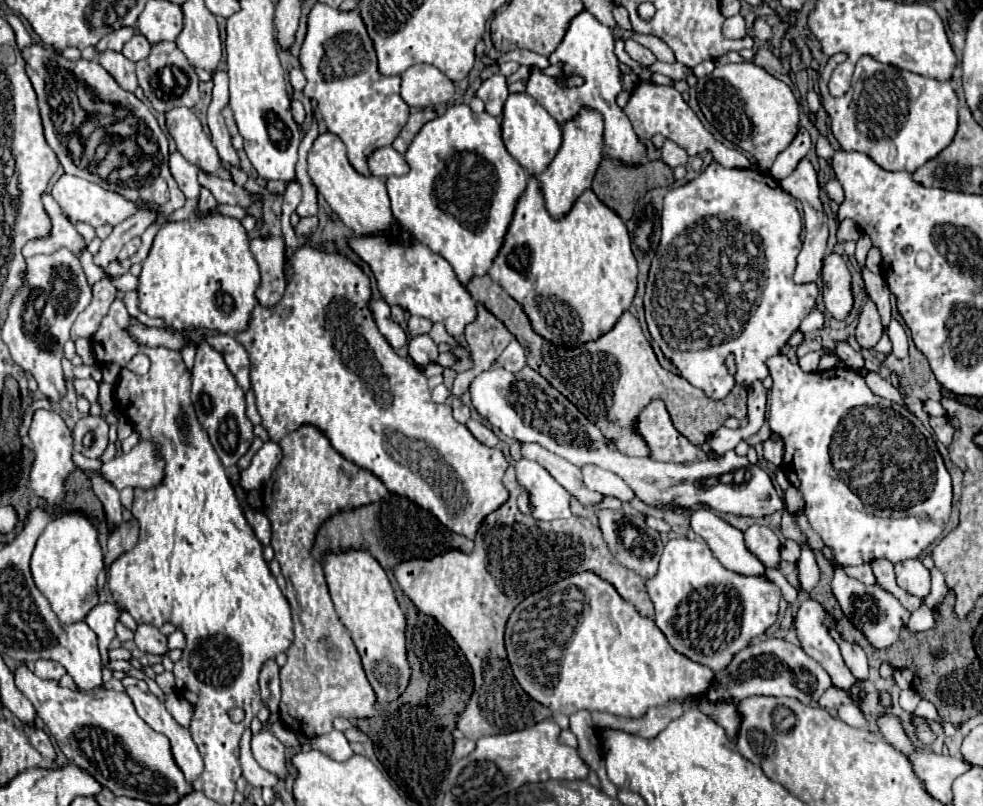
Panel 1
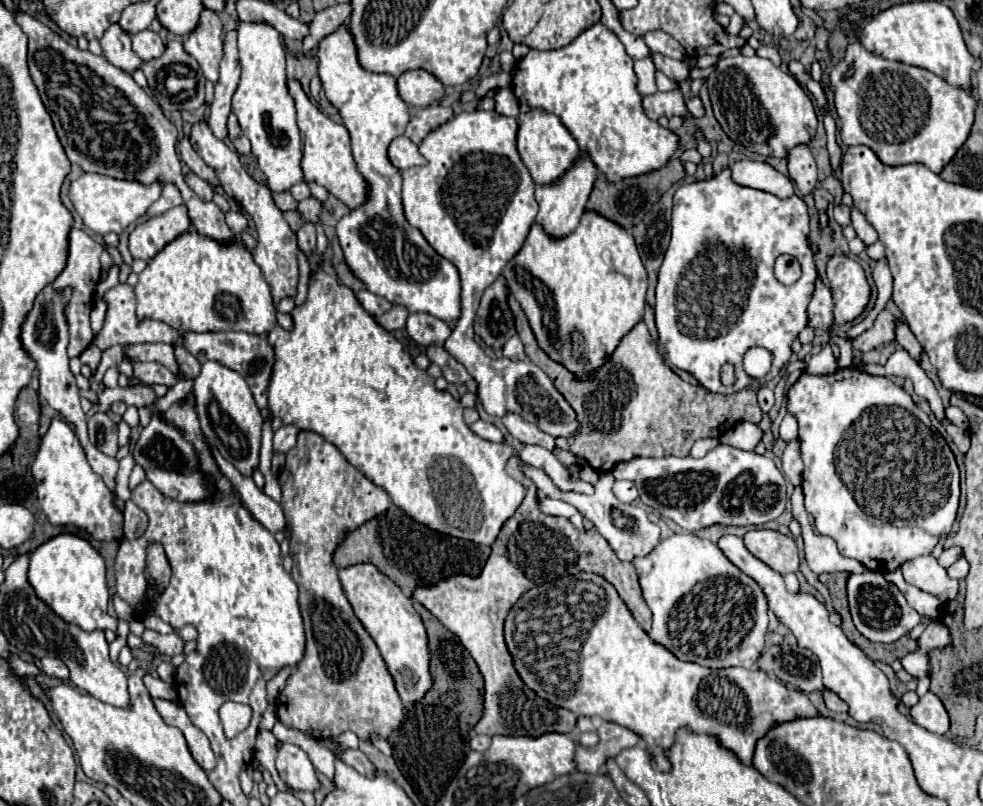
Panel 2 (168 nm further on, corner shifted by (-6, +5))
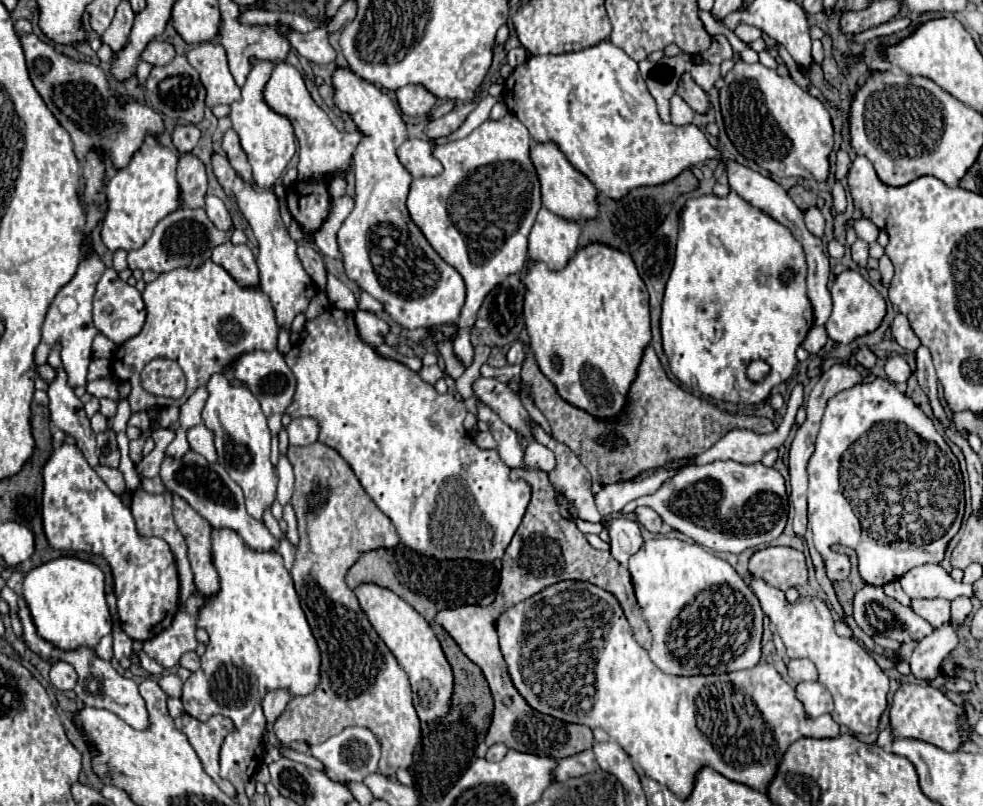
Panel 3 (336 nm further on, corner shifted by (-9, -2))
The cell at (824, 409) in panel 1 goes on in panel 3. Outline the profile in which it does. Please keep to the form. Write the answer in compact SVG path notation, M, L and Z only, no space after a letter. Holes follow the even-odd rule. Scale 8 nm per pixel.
M883 378L861 382L839 392L827 402L815 452L807 464L807 474L809 526L813 532L813 544L825 562L831 582L845 580L849 576L849 560L847 556L833 552L833 544L853 548L859 558L861 578L867 584L883 586L885 582L899 580L915 566L939 564L945 556L947 544L957 534L963 520L963 478L955 454L935 430L931 418L925 416L911 398L901 394L893 382Z

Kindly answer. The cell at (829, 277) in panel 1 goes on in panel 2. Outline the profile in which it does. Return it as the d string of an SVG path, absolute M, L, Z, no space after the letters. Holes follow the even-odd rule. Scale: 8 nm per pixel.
M834 255L828 259L826 273L834 297L834 321L848 323L864 311L870 299L870 285L864 269L846 255Z

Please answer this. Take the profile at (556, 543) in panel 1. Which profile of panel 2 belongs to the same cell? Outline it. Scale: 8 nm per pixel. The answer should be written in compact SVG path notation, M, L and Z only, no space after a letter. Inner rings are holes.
M514 455L506 463L506 473L526 487L526 497L520 503L520 507L516 509L516 513L504 523L504 529L500 529L500 537L496 537L496 541L492 545L492 553L490 553L484 569L480 571L480 575L478 577L468 577L468 575L462 575L462 573L452 575L444 581L438 581L436 585L422 585L420 589L414 589L412 597L418 603L422 603L446 629L450 629L454 635L458 635L460 643L468 649L468 653L474 657L474 661L480 667L480 673L484 677L486 693L484 693L484 713L474 727L476 733L484 733L484 735L490 735L490 737L492 735L532 735L532 737L536 737L536 735L550 733L550 731L568 733L576 727L576 715L568 709L562 709L562 707L556 707L556 705L552 705L544 699L538 699L538 695L524 685L524 681L520 679L520 675L514 669L510 651L508 651L506 641L504 641L504 619L506 619L508 611L512 609L512 605L532 587L538 587L542 583L548 583L548 581L564 577L564 575L590 571L590 573L596 573L596 575L604 577L606 581L610 581L616 587L622 601L628 605L628 609L632 611L636 621L646 631L652 625L652 611L648 609L648 605L642 597L636 567L628 561L620 561L616 557L616 553L612 551L612 547L606 543L606 539L594 527L586 529L586 531L580 531L566 517L552 517L552 515L540 513L538 503L536 503L536 485L528 477L524 477L518 455Z

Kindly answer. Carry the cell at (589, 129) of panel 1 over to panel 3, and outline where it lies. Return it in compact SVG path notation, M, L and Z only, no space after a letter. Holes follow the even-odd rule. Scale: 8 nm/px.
M539 210L537 222L529 234L529 264L543 262L549 270L561 270L577 252L577 238L581 226L563 220L549 212Z

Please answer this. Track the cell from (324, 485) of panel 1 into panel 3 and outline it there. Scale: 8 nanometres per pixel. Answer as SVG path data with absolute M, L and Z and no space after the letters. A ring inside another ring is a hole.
M315 442L303 448L289 446L287 456L295 470L291 506L295 508L299 530L291 576L321 650L321 684L305 698L291 698L285 712L275 722L275 736L283 744L305 742L313 746L339 734L347 726L365 726L373 730L381 742L379 774L395 778L399 768L409 770L413 764L413 752L421 740L421 724L413 708L407 672L369 624L357 596L345 584L345 574L363 552L395 548L399 536L391 520L373 504L339 452Z

